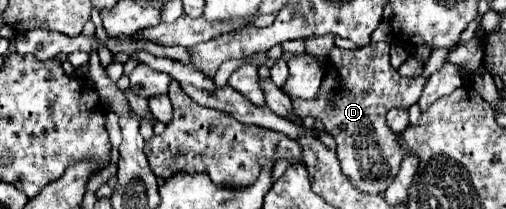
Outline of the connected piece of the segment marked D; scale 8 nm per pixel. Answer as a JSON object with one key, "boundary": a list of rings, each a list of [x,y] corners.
{"boundary":[[[479,16],[473,20],[461,34],[459,43],[450,48],[435,49],[424,63],[420,76],[404,78],[390,66],[390,44],[388,42],[370,42],[368,46],[356,50],[332,48],[330,52],[330,68],[322,80],[322,88],[316,100],[292,100],[296,116],[314,116],[320,120],[336,140],[336,152],[342,164],[342,172],[350,176],[350,180],[362,192],[384,192],[392,182],[400,168],[402,152],[398,146],[398,138],[386,126],[386,112],[390,108],[408,110],[418,102],[420,92],[434,72],[445,63],[447,55],[460,44],[470,41],[477,34]]]}

